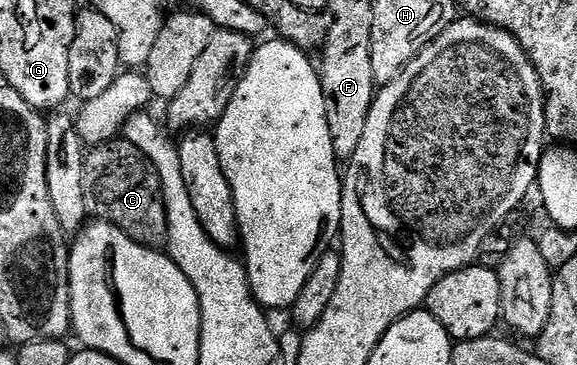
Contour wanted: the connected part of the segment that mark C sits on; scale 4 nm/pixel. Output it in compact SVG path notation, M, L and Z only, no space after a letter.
M116 137L110 143L92 146L86 152L85 201L87 210L96 220L111 223L142 247L162 248L167 241L167 214L161 177L129 140Z

